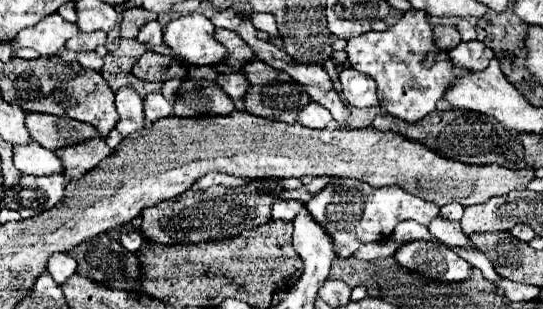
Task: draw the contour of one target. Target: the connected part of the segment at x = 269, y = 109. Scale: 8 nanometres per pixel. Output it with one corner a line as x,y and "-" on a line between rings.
249,60
243,66
243,74
249,80
249,90
243,96
243,104
245,104
245,110
253,116
263,116
269,120
281,120
285,124
295,124
301,108
311,102
311,98
305,94
301,84
295,84
291,76
263,64
261,60

